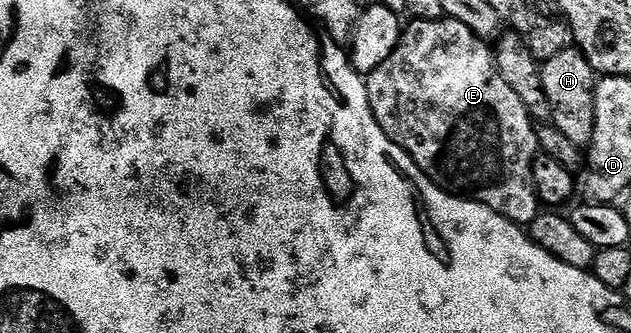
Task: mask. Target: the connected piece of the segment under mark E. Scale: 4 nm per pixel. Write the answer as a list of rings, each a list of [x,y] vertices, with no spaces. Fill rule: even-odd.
[[[444,16],[437,20],[421,20],[420,22],[411,20],[408,23],[408,26],[406,23],[402,27],[399,46],[391,53],[389,60],[385,60],[385,64],[378,66],[372,74],[366,75],[365,78],[369,92],[369,104],[373,108],[373,116],[377,120],[377,124],[381,124],[385,136],[389,136],[389,140],[393,140],[393,144],[397,144],[405,151],[417,164],[417,168],[421,168],[421,172],[430,176],[438,186],[446,188],[452,194],[485,204],[489,208],[493,208],[493,212],[505,216],[511,222],[516,222],[518,226],[530,227],[532,220],[541,213],[537,188],[533,184],[533,164],[541,153],[539,136],[533,125],[531,113],[525,108],[525,104],[521,104],[517,92],[513,92],[513,88],[509,88],[509,84],[505,84],[505,80],[501,80],[501,72],[495,67],[492,47],[479,39],[468,26],[461,24],[455,18]]]

